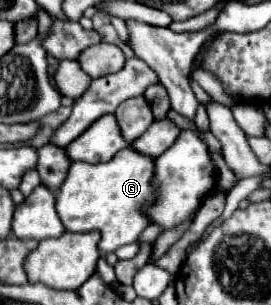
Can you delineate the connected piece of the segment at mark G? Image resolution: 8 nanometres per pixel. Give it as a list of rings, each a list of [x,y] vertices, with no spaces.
[[[124,148],[110,162],[74,162],[68,178],[56,192],[56,210],[64,228],[68,232],[92,232],[100,230],[100,250],[110,254],[124,244],[132,244],[150,226],[150,218],[144,206],[154,204],[158,192],[152,186],[154,180],[154,158],[136,152],[134,148]]]

